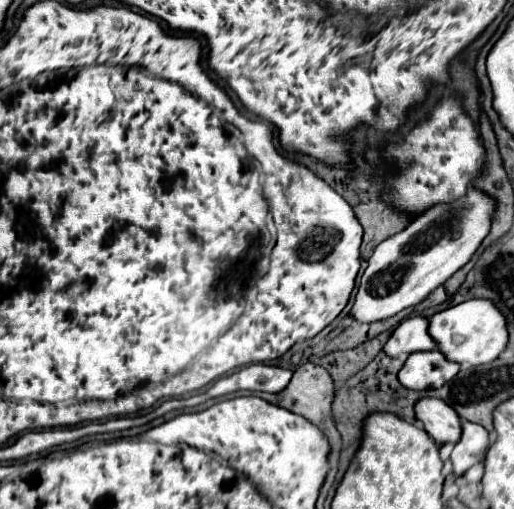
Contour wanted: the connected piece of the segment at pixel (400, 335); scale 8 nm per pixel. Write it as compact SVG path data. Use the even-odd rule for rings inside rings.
M410 317L400 323L388 343L384 345L384 353L390 357L406 357L416 351L434 351L436 345L428 335L428 319Z

